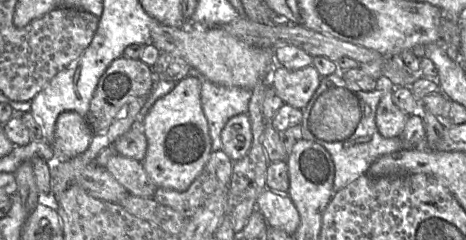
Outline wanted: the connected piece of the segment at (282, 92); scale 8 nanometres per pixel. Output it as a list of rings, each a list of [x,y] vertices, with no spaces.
[[[276,66],[269,79],[269,85],[284,104],[302,110],[319,87],[320,80],[321,76],[313,66],[299,70]]]

